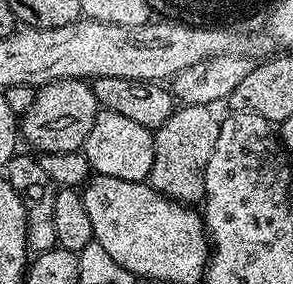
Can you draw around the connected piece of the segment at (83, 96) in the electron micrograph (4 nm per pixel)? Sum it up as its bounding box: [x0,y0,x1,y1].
[19,79,99,153]

